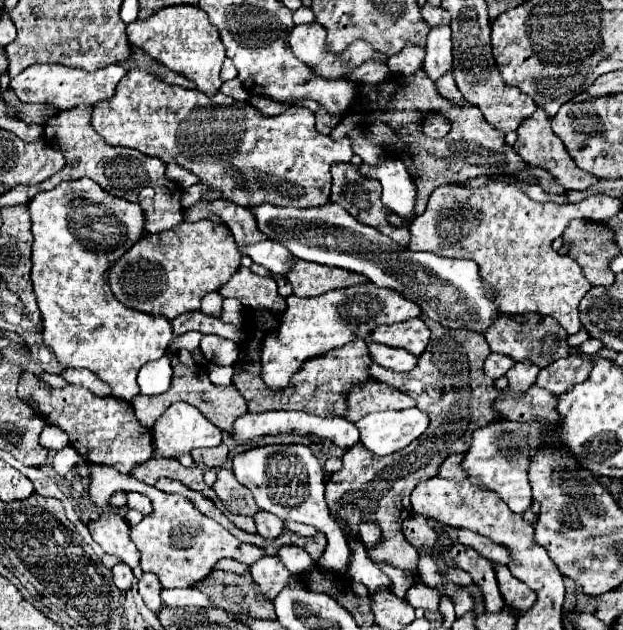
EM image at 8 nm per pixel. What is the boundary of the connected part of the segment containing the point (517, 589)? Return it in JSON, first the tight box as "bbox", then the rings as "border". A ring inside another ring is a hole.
{"bbox":[494,565,536,611],"border":[[[496,565],[494,571],[496,571],[496,579],[498,579],[498,585],[500,585],[504,601],[510,603],[512,607],[520,609],[520,611],[528,611],[528,607],[532,607],[534,601],[536,601],[536,593],[532,589],[528,589],[522,581],[518,581],[508,571],[508,567]]]}

